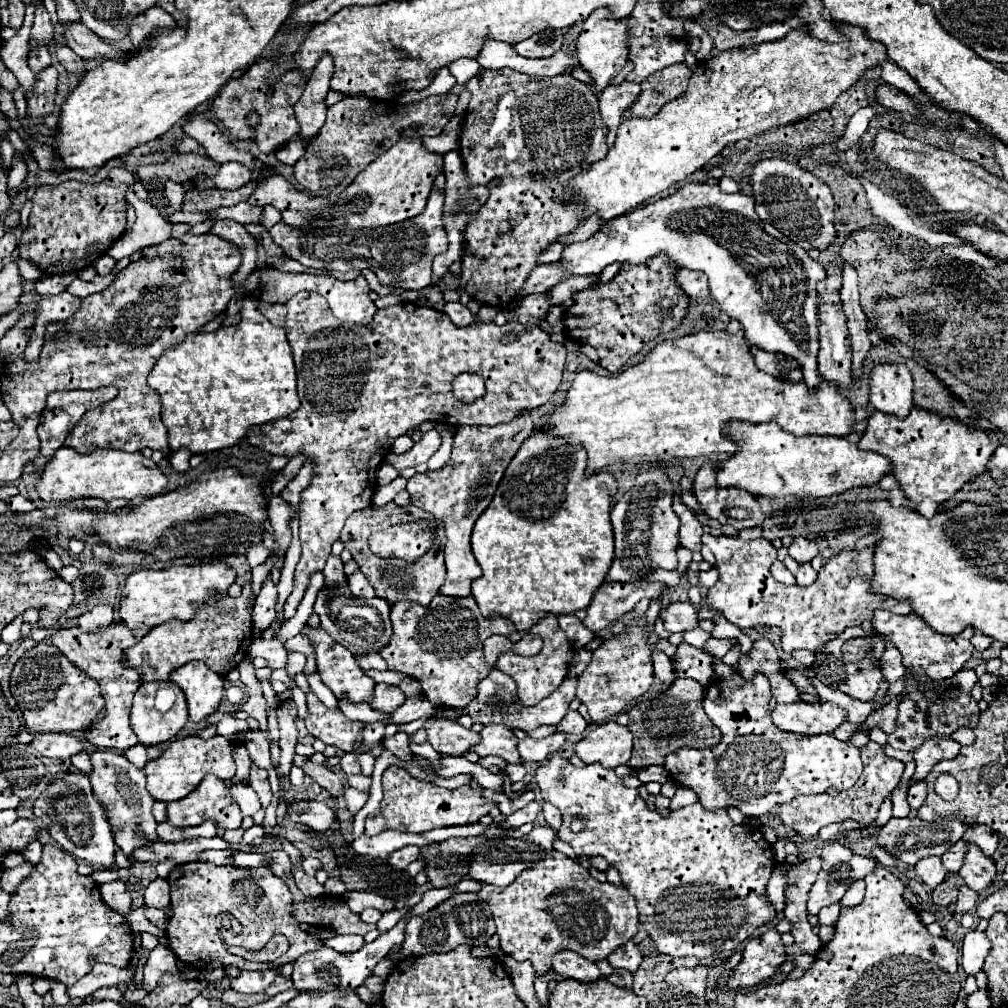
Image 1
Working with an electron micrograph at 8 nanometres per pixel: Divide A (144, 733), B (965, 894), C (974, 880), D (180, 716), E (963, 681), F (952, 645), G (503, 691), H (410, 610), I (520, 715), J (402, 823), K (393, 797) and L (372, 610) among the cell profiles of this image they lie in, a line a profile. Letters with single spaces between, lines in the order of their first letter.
A D
B
C
E
F
G I
H
J K
L

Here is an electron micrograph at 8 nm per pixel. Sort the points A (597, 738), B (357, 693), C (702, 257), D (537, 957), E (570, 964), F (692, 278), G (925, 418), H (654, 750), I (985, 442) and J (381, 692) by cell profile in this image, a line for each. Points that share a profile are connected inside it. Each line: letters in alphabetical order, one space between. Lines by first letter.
A
B
C
D
E
F
G I
H
J

